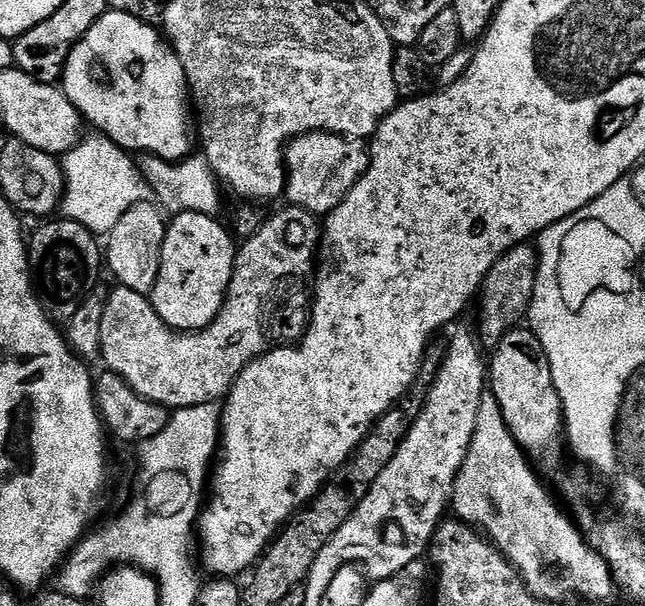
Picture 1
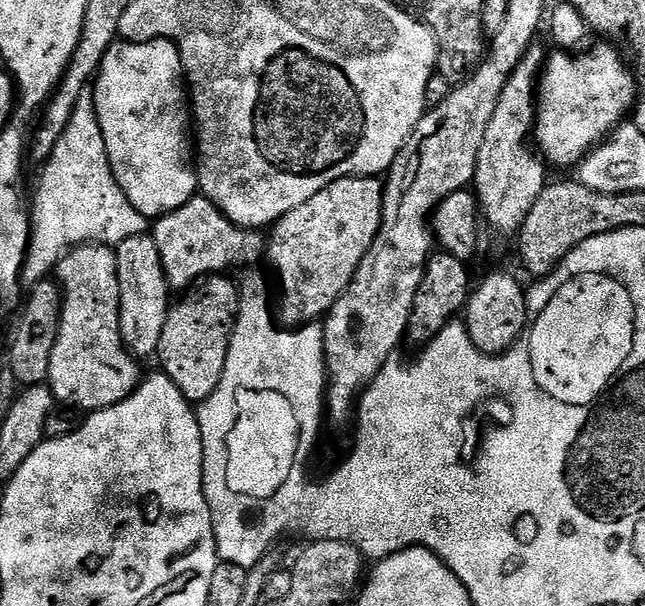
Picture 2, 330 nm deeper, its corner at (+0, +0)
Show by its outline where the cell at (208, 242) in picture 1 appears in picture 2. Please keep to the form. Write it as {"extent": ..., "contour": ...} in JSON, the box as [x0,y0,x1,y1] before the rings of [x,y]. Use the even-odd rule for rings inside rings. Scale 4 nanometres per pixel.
{"extent":[158,274,240,405],"contour":[[[224,274],[206,276],[199,284],[187,293],[185,300],[180,300],[168,309],[166,326],[162,326],[162,342],[158,353],[159,367],[182,390],[182,394],[193,405],[203,404],[214,390],[218,390],[218,382],[222,378],[222,370],[226,370],[226,354],[230,350],[232,327],[236,325],[236,311],[240,301],[240,290],[235,279],[227,280]]]}

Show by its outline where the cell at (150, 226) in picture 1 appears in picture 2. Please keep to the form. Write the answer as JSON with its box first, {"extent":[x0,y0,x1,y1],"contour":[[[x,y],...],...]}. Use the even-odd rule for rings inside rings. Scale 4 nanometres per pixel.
{"extent":[115,234,170,358],"contour":[[[150,234],[126,238],[121,244],[115,245],[118,258],[118,282],[120,283],[120,338],[125,348],[137,358],[155,357],[160,351],[162,342],[162,326],[166,326],[170,307],[170,289],[168,279],[162,266],[162,254],[158,254],[158,246]]]}

